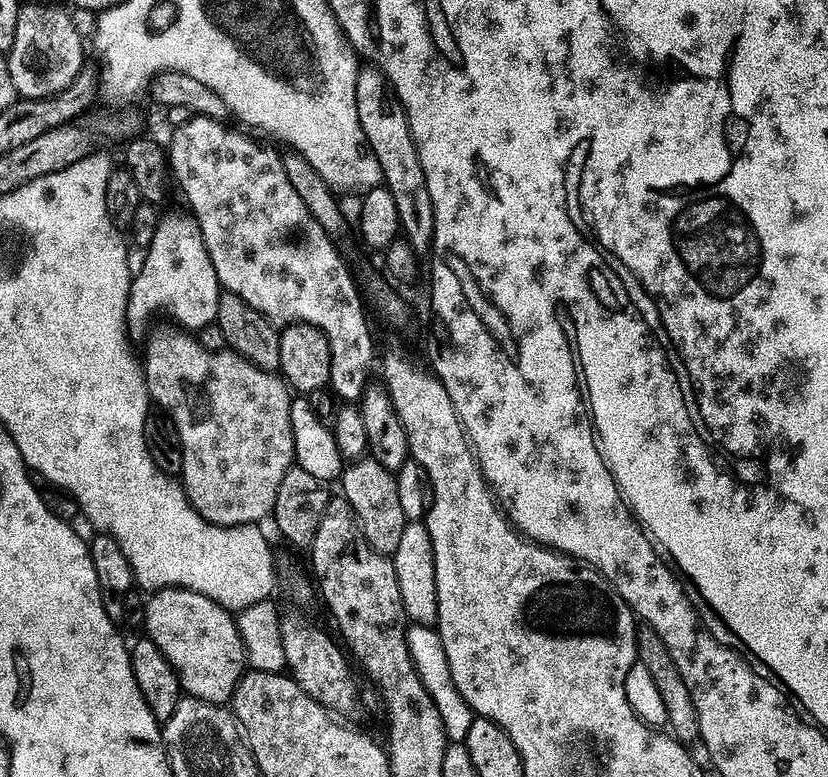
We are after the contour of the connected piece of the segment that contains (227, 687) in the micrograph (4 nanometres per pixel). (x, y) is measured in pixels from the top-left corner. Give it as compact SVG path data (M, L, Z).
M162 588L147 597L142 628L148 631L149 638L156 643L153 644L155 651L168 659L168 664L180 679L181 689L187 695L189 692L193 701L227 705L235 697L236 688L242 682L243 676L240 675L246 671L246 657L237 621L227 608L202 594L191 592L189 588Z

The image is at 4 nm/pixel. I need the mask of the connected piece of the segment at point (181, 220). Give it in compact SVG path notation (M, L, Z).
M191 211L167 212L161 215L158 230L154 230L154 242L143 253L144 265L132 277L130 318L136 325L144 324L151 316L165 312L177 320L184 330L195 330L215 324L218 314L221 287L202 242L202 230Z

